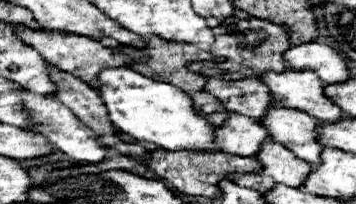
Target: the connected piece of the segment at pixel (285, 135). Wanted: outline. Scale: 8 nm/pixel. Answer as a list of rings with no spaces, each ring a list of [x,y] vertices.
[[[272,106],[262,118],[264,126],[268,126],[268,132],[272,134],[272,140],[288,146],[296,156],[310,164],[320,164],[320,154],[324,146],[318,144],[316,128],[322,124],[320,120],[304,114],[302,110],[292,108],[276,108]]]

